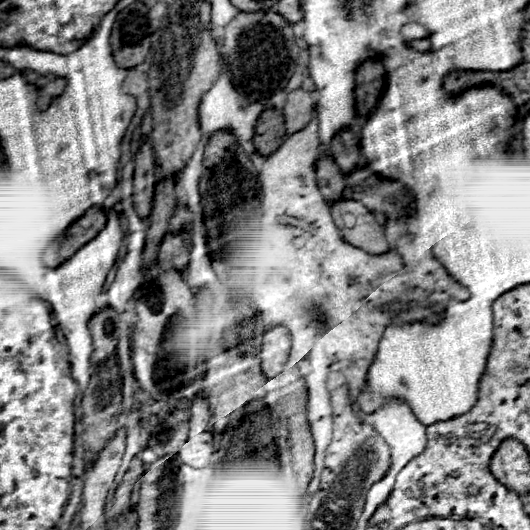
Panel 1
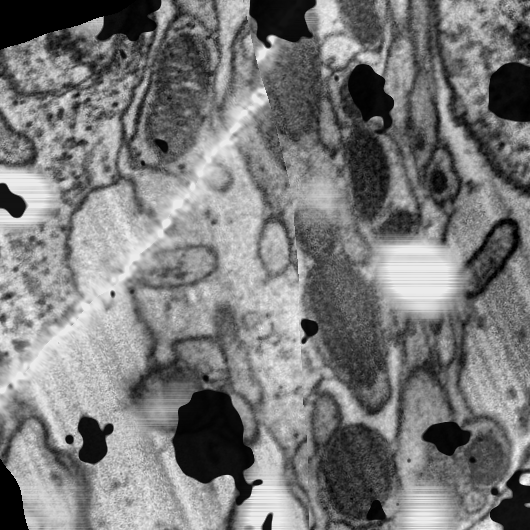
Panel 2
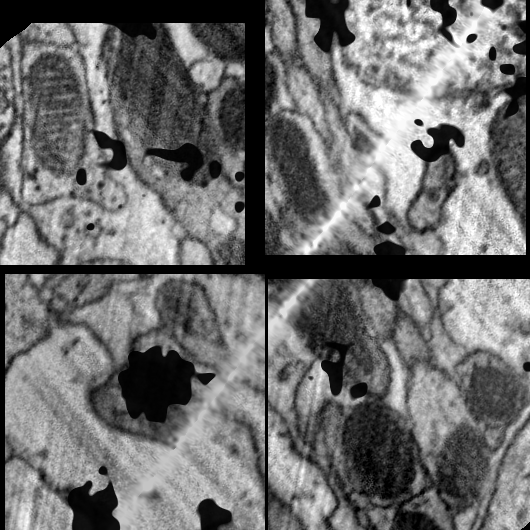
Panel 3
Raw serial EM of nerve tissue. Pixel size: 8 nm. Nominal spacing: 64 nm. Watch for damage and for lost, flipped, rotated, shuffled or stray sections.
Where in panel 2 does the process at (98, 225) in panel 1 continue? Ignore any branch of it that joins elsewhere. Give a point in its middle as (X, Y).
(474, 276)

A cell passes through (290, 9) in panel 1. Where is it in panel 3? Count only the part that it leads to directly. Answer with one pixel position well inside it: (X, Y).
(380, 517)

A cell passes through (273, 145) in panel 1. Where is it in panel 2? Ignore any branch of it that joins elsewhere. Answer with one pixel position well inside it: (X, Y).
(326, 417)

